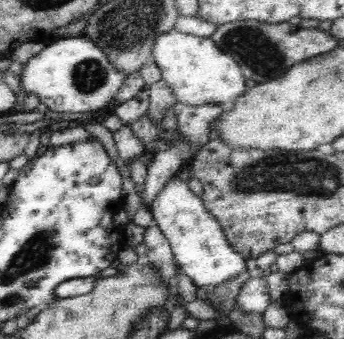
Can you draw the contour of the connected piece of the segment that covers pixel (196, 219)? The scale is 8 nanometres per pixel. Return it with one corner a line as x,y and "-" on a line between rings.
175,174
166,179
162,189
158,191
158,197
154,197
150,210
154,216
154,223
171,245
177,265
183,269
196,287
211,290
224,281
238,277
240,273
244,273
244,269
252,265
249,259
241,256
226,240
222,227
207,212
202,198

